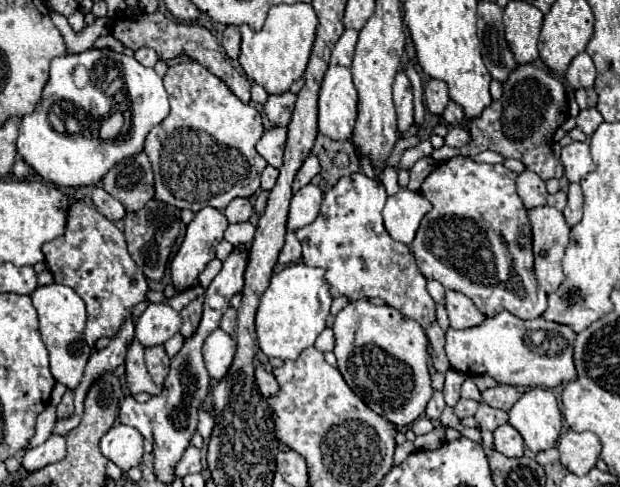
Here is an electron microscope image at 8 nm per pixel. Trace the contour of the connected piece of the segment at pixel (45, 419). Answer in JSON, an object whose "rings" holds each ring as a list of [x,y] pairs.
{"rings":[[[48,404],[48,406],[44,408],[44,412],[38,416],[34,438],[30,440],[30,444],[28,444],[22,452],[26,452],[28,448],[34,448],[34,446],[40,446],[42,442],[46,442],[46,438],[52,436],[54,424],[56,424],[56,406],[54,406],[54,404]]]}

